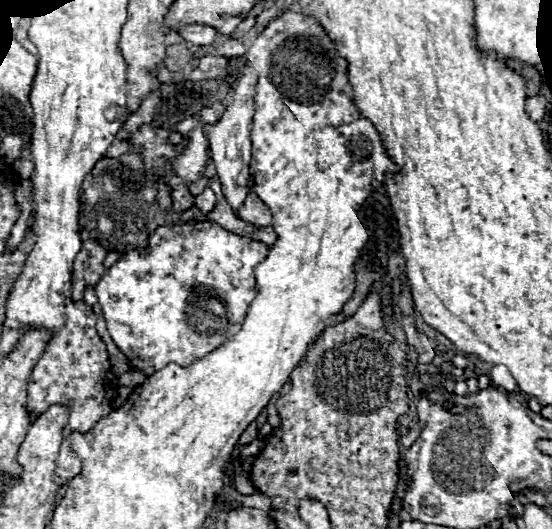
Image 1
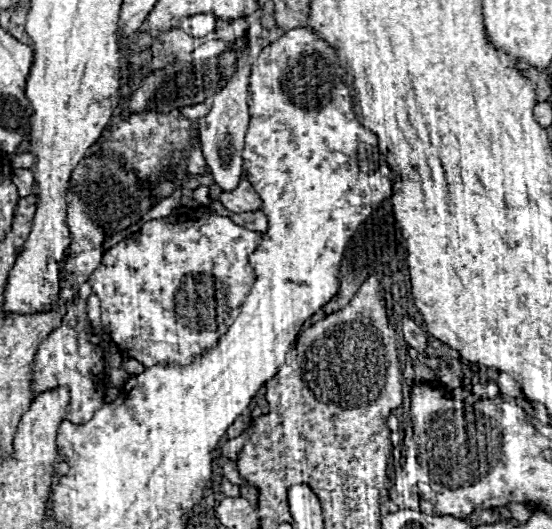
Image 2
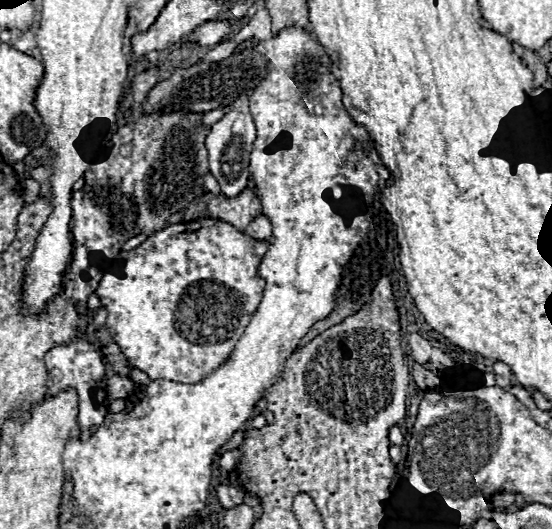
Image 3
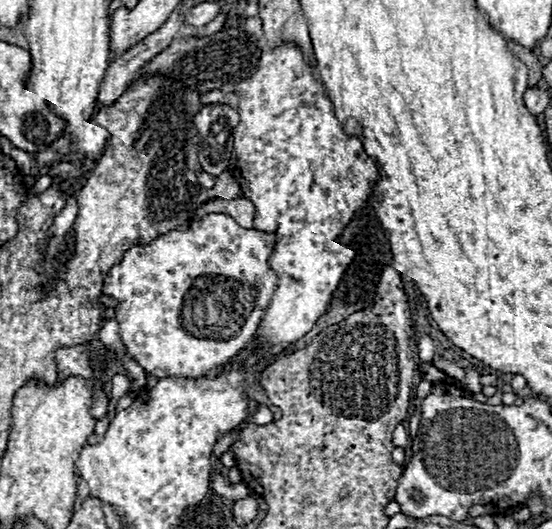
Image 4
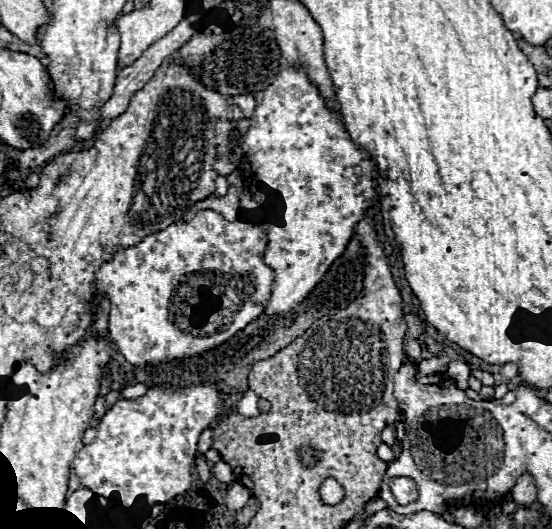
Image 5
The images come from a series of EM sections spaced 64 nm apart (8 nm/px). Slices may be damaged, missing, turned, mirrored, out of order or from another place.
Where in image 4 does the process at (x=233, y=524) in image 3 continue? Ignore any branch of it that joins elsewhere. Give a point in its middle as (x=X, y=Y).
(x=245, y=510)

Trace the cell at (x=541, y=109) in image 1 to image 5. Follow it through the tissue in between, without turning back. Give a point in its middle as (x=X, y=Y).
(x=547, y=103)

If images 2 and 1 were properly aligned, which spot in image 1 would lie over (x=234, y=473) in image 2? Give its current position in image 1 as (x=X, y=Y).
(x=241, y=483)

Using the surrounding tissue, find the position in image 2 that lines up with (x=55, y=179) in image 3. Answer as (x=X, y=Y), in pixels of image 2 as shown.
(x=50, y=169)

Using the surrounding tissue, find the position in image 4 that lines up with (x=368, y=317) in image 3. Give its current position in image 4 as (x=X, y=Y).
(x=374, y=312)

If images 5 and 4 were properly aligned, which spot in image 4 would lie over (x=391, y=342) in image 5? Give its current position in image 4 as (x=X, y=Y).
(x=402, y=347)

